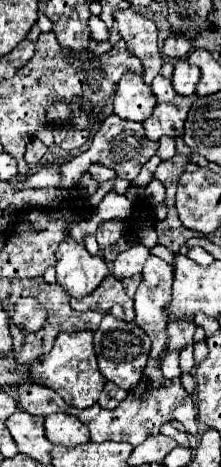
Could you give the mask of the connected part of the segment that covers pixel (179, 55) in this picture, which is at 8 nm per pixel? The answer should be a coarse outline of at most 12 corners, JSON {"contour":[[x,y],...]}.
{"contour":[[168,36],[162,48],[172,62],[186,60],[192,44],[184,36]]}

